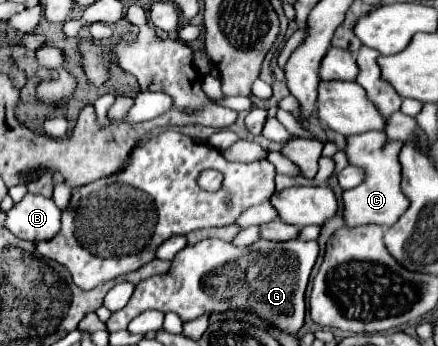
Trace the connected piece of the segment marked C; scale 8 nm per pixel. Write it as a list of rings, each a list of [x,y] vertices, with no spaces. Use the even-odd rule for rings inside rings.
[[[368,131],[360,135],[346,137],[346,155],[350,165],[358,165],[366,169],[366,181],[358,187],[344,191],[344,219],[348,227],[358,225],[380,225],[380,227],[392,227],[400,215],[408,209],[408,197],[404,197],[402,189],[398,187],[400,181],[400,153],[402,145],[400,141],[388,141],[386,133],[382,131]]]

